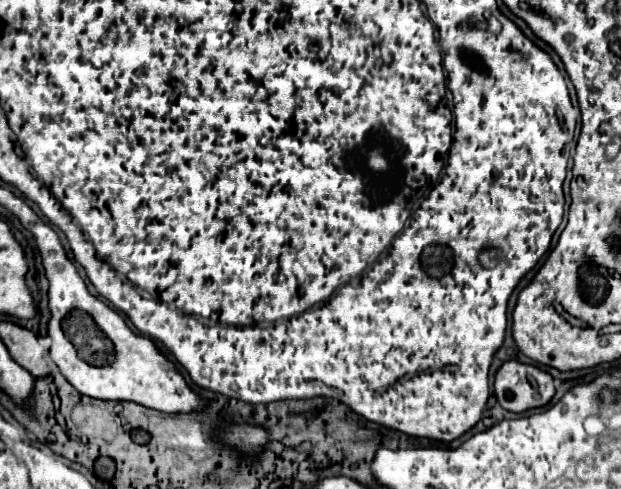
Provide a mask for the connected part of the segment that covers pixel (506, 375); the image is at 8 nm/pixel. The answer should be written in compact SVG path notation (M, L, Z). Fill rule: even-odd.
M516 360L502 364L496 374L494 390L498 404L516 414L546 406L556 392L554 378L548 372Z

